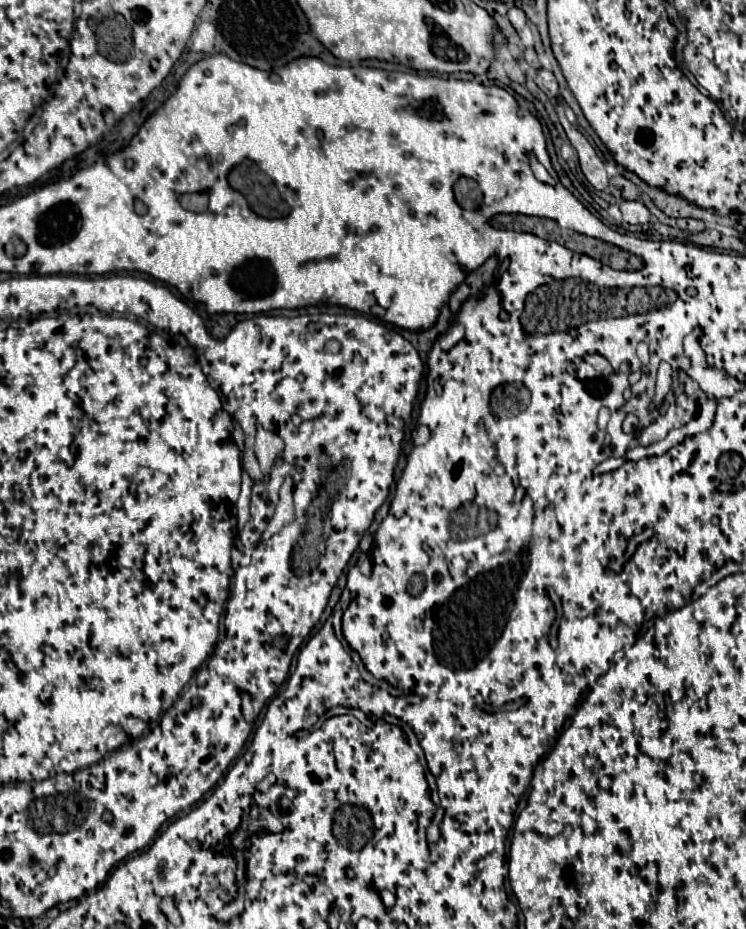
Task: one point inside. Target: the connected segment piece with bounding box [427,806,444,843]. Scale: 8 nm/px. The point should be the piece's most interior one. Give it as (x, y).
(433, 832)

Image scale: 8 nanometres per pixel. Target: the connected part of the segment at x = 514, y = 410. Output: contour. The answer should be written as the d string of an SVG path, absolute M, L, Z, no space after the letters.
M502 383L492 391L492 415L496 415L496 419L512 419L512 415L520 415L520 405L528 403L528 387L524 387L524 383Z

